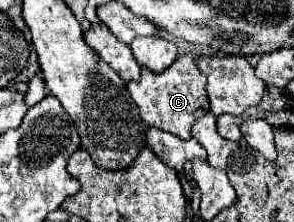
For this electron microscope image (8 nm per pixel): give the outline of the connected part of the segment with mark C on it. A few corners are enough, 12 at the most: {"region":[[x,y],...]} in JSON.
{"region":[[189,57],[141,67],[127,89],[147,127],[191,137],[209,113],[205,75]]}

